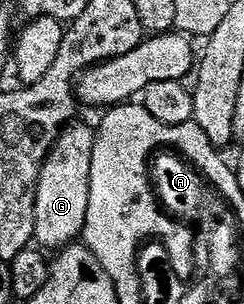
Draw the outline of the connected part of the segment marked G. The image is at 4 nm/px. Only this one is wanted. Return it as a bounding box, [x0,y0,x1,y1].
[33,122,97,253]

